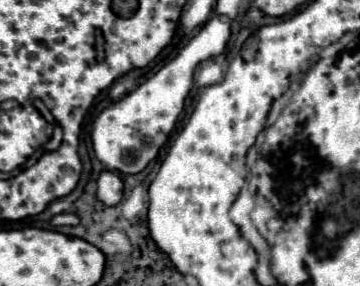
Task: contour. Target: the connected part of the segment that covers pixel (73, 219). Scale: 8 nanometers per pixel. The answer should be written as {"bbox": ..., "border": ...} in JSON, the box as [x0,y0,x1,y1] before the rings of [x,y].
{"bbox":[51,213,79,225],"border":[[[59,213],[51,219],[53,225],[79,225],[79,215],[77,213]]]}

